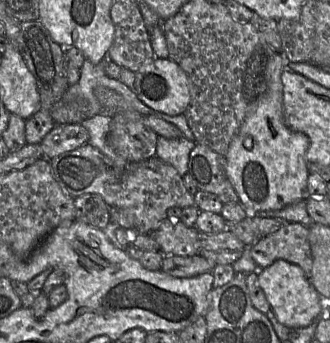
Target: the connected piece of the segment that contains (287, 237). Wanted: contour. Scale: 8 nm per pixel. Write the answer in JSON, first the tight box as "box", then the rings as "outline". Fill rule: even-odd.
{"box":[250,222,312,278],"outline":[[[288,222],[277,231],[263,236],[251,247],[250,255],[260,269],[276,260],[285,260],[299,266],[309,278],[312,269],[309,232],[309,227]]]}

